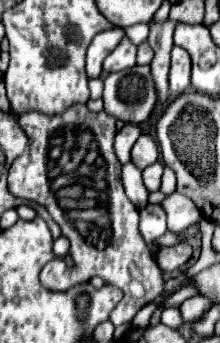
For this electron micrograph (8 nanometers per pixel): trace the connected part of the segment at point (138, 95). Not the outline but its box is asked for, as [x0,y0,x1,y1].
[104,66,156,124]

